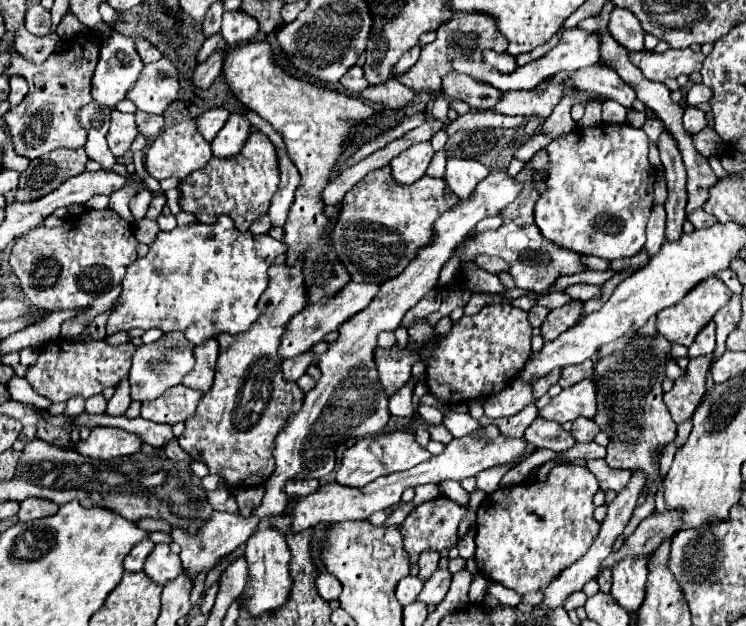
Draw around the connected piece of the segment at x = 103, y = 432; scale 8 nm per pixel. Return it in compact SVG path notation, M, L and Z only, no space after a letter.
M94 427L86 441L78 441L76 453L92 459L114 459L140 451L138 435L114 427Z

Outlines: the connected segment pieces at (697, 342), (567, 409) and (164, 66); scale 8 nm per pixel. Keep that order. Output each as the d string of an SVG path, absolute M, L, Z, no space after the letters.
M714 321L708 323L708 327L704 327L704 331L700 331L700 335L694 339L694 343L688 349L690 357L702 357L702 355L710 355L716 347L716 335L714 335Z
M584 379L576 383L576 387L564 389L560 395L552 397L552 401L544 409L540 409L540 415L544 419L552 419L558 423L574 421L578 417L594 419L596 413L598 413L598 403L596 403L594 379Z
M162 57L160 61L144 65L136 85L128 91L128 99L138 111L162 115L180 93L180 71L174 61Z

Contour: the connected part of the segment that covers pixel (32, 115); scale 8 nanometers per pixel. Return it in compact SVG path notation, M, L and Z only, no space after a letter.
M88 31L88 35L74 37L64 43L62 51L52 53L42 63L32 63L24 59L14 47L10 47L10 65L6 67L4 75L20 75L28 81L28 95L18 107L12 107L4 117L10 135L14 137L12 145L18 155L28 159L42 157L58 147L82 147L86 143L86 129L78 119L78 111L92 103L92 75L98 65L100 55L100 37L96 31Z

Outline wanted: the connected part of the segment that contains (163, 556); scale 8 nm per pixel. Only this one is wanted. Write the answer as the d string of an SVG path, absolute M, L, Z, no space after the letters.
M156 545L152 555L144 563L144 573L156 583L156 585L166 585L174 581L182 571L180 557L170 551L168 545Z

